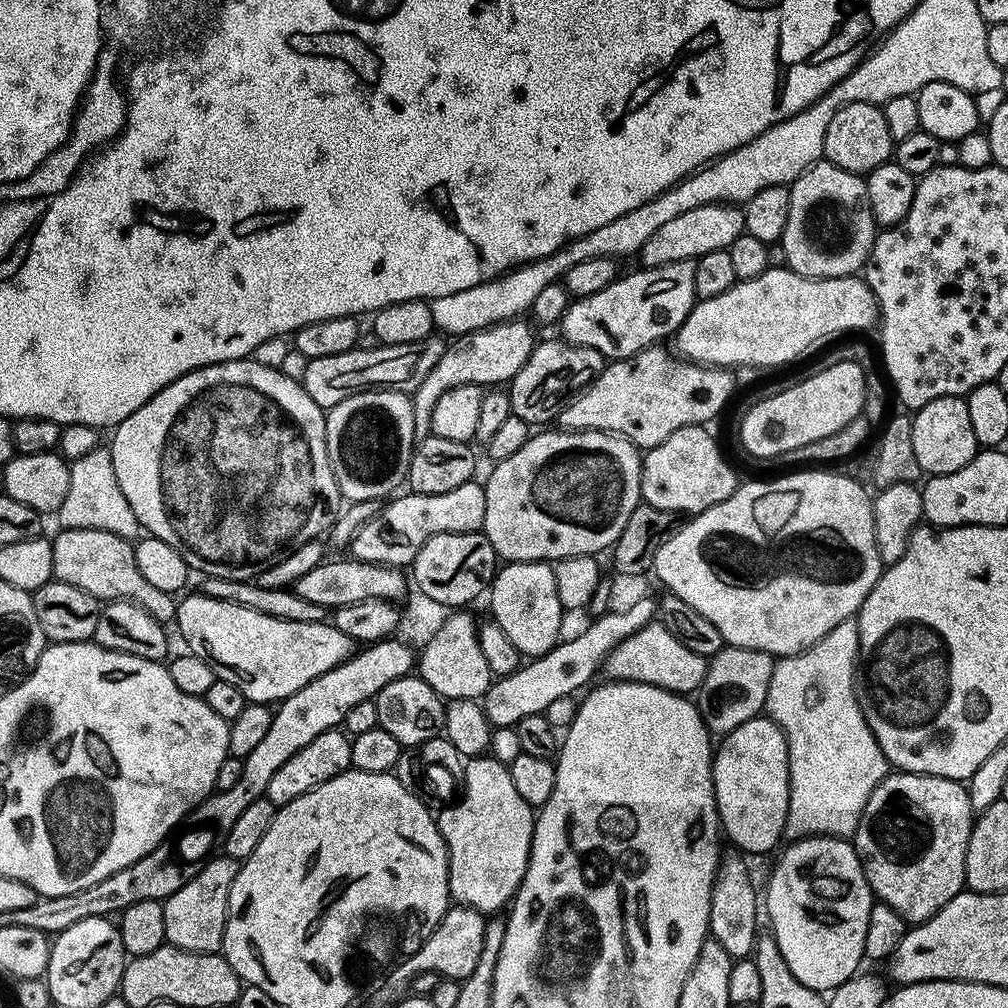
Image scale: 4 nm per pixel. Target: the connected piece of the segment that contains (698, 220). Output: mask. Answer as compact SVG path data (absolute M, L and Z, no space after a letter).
M711 204L698 206L687 214L681 214L670 222L665 222L659 230L640 247L639 263L645 268L666 266L670 262L683 260L697 261L714 250L729 248L739 236L745 235L743 207L734 204Z

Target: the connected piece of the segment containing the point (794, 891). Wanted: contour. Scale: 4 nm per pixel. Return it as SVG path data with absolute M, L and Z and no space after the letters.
M806 836L791 841L792 845L781 854L768 878L768 893L763 893L762 904L772 923L770 935L778 942L790 974L821 994L831 993L833 988L857 975L860 960L865 959L866 925L874 903L872 888L866 882L860 856L851 839L839 836Z

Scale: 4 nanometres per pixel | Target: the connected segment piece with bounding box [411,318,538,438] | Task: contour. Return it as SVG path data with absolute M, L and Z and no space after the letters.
M517 318L455 337L445 347L442 358L438 358L438 362L434 364L434 370L430 370L430 374L426 374L416 391L411 393L416 437L431 433L434 405L437 404L438 398L442 398L442 394L446 394L446 390L471 384L504 386L511 382L518 370L526 366L526 358L530 358L533 348L538 343L537 337L532 337L531 327L533 328L533 325L527 319Z

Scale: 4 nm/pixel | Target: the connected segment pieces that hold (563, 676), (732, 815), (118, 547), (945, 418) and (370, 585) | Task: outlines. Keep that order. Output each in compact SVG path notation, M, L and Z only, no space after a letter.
M651 595L621 613L607 611L595 617L589 628L581 630L577 636L561 639L550 651L521 663L517 672L493 679L488 692L482 698L485 716L492 728L510 728L520 719L538 715L558 698L576 696L579 688L587 689L597 679L596 671L603 669L609 654L630 634L638 634L642 626L653 623L658 616L658 604Z
M761 714L750 718L750 722L742 722L742 726L738 726L734 730L730 730L721 740L722 744L717 745L712 761L712 777L714 778L716 805L719 808L719 818L721 829L725 837L732 839L733 849L739 850L741 853L748 852L768 852L780 840L780 835L785 835L788 826L788 795L790 794L790 770L788 769L788 747L786 746L786 734L778 727L773 720L768 719L767 715Z
M65 528L58 532L57 536L51 537L52 549L54 550L52 574L55 579L70 582L70 586L78 586L78 590L86 590L86 594L94 594L94 598L98 598L101 602L109 600L134 602L138 606L142 606L142 610L146 610L146 614L150 614L158 623L165 626L171 625L175 621L177 597L166 590L158 590L138 570L138 562L134 559L134 544L131 539L124 539L100 529Z
M947 396L934 398L934 402L926 402L926 406L915 409L912 429L914 455L918 458L921 473L928 476L954 474L954 470L962 470L962 466L966 466L966 462L970 462L977 454L978 445L970 423L967 399Z
M325 558L314 570L302 574L294 585L298 598L306 598L306 602L314 602L314 606L322 606L325 610L335 610L342 606L354 606L354 602L367 600L391 600L400 602L409 594L407 575L400 572L399 567L390 564L371 564L355 558L348 560L332 560Z

